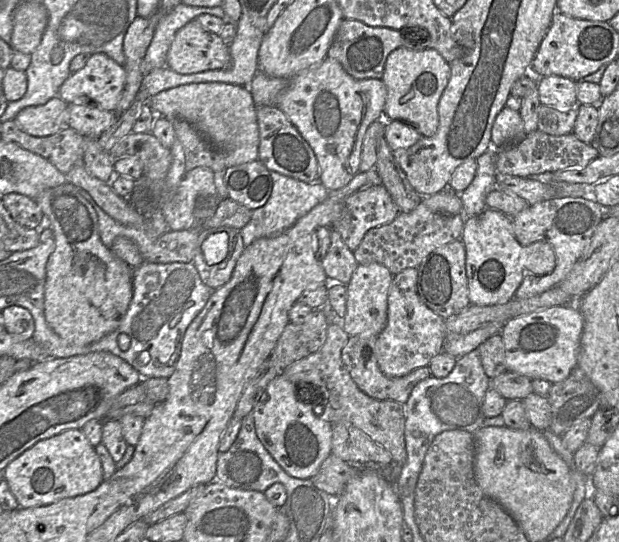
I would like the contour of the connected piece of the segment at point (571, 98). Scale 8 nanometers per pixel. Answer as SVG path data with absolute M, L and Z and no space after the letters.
M557 75L540 77L537 82L539 101L556 109L576 108L579 105L576 86L577 82L569 78Z

